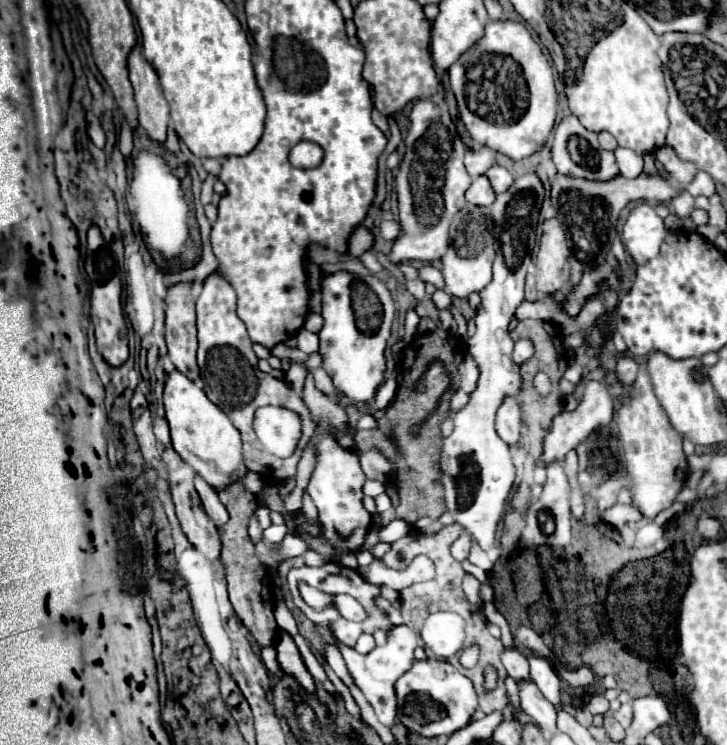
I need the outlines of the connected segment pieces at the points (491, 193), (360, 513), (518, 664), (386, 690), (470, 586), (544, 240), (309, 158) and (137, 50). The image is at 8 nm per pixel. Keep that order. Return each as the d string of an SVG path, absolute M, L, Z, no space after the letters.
M479 176L473 180L473 184L469 186L467 194L465 194L467 202L477 204L477 206L489 206L495 202L495 190L489 184L487 176Z
M331 434L321 436L315 442L317 448L317 466L307 486L307 494L313 498L319 510L319 522L323 526L323 538L331 536L331 546L339 552L357 552L365 540L365 534L373 522L373 516L363 508L361 486L365 474L359 466L359 456L351 450L343 450Z
M503 648L501 662L503 662L503 666L511 678L515 678L515 680L529 678L527 658L521 652L517 652L517 648Z
M393 626L393 628L387 632L387 642L385 642L383 646L373 648L369 654L359 654L359 652L355 652L353 648L347 648L345 644L337 642L337 646L339 646L341 654L343 654L343 660L345 660L345 664L347 664L347 670L349 670L349 674L351 674L351 678L353 678L353 682L355 682L357 688L367 696L369 704L375 708L377 716L381 716L381 722L385 722L385 724L387 724L387 722L391 722L391 724L395 722L397 702L395 702L393 684L395 684L395 680L397 680L401 674L405 674L405 672L411 668L411 664L413 664L413 660L415 660L413 650L417 648L417 644L419 644L417 634L415 634L411 628L407 628L407 626Z
M465 574L465 580L463 580L463 592L467 596L467 600L473 604L473 606L479 606L481 604L481 594L479 594L479 580L471 574Z
M557 218L545 220L537 254L537 290L555 294L569 282L569 254L561 222Z
M299 142L289 152L289 162L295 168L315 168L321 162L323 150L313 142Z
M133 46L129 60L129 80L135 90L135 102L139 110L139 126L157 142L165 142L169 124L169 104L163 96L159 76L153 66L143 58L141 46Z

